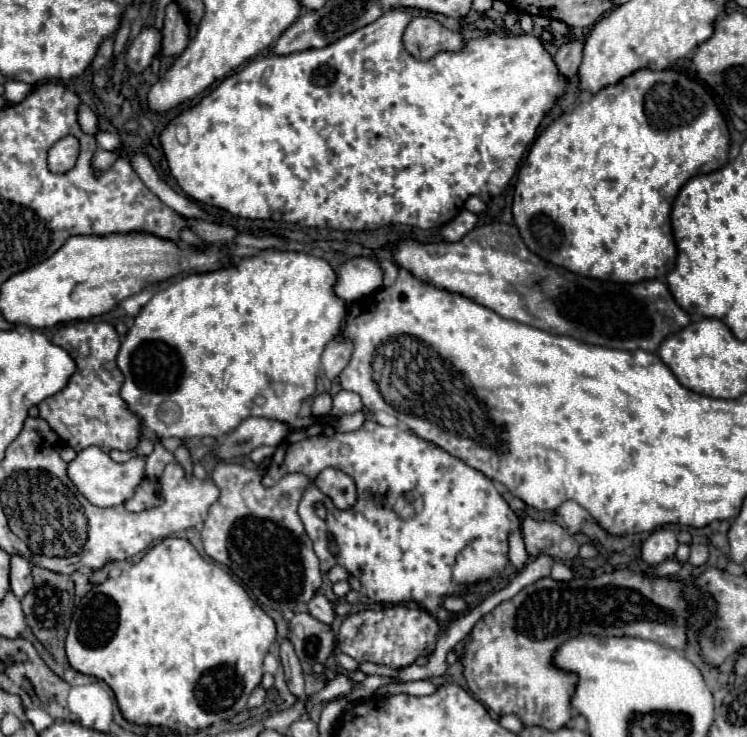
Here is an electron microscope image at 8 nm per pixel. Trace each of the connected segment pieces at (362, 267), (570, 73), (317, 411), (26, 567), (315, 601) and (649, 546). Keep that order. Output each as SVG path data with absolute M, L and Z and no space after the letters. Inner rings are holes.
M357 256L341 264L341 268L337 270L337 282L333 286L333 292L345 302L355 302L377 292L381 286L383 278L379 264L371 258Z
M569 38L569 42L565 42L557 50L557 54L555 54L553 60L555 60L555 66L559 68L559 72L561 72L563 78L571 80L571 78L577 76L577 68L579 68L581 58L583 58L581 50L583 50L583 44L579 40L575 40L575 38Z
M323 392L323 394L319 394L319 396L315 396L315 400L313 400L313 406L311 406L311 412L313 412L313 416L317 416L317 418L321 418L321 416L327 416L327 412L331 410L331 396L327 394L327 392Z
M11 556L11 590L17 598L23 598L29 590L31 590L31 584L33 584L33 578L31 578L31 564L27 558L23 556Z
M315 594L309 602L307 602L307 608L309 608L309 614L315 616L317 620L325 622L325 624L331 624L333 618L335 618L335 612L333 612L333 606L331 602L323 596L323 594Z
M659 528L643 542L641 558L649 566L657 566L657 564L673 558L675 550L677 550L677 536L675 536L675 532Z

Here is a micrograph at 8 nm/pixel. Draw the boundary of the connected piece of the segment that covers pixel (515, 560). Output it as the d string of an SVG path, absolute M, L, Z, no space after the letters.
M513 532L509 536L509 560L511 564L521 570L525 564L527 564L527 550L525 550L525 544L523 544L523 536L521 532Z

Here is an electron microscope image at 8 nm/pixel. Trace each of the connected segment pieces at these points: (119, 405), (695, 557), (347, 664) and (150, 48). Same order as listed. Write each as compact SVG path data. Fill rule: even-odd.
M73 322L57 328L51 336L51 342L69 350L77 370L61 392L39 404L41 418L75 452L81 452L87 446L99 446L103 452L135 450L141 438L139 418L127 410L127 404L119 394L123 386L123 374L115 362L119 352L119 336L115 328L107 322Z
M693 544L693 546L691 546L689 562L691 562L693 566L703 566L707 560L709 560L709 548L707 548L705 544Z
M335 647L334 653L339 667L350 672L356 671L358 669L359 662L357 662L350 656L339 652L337 647Z
M153 28L141 30L139 36L127 48L127 54L125 54L127 70L133 74L141 74L145 68L151 66L159 50L161 50L161 34Z

